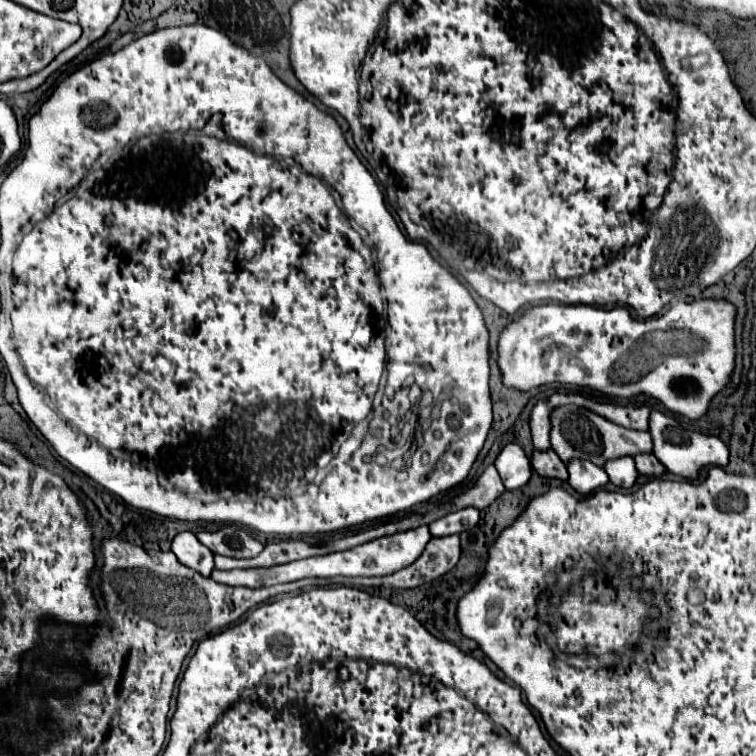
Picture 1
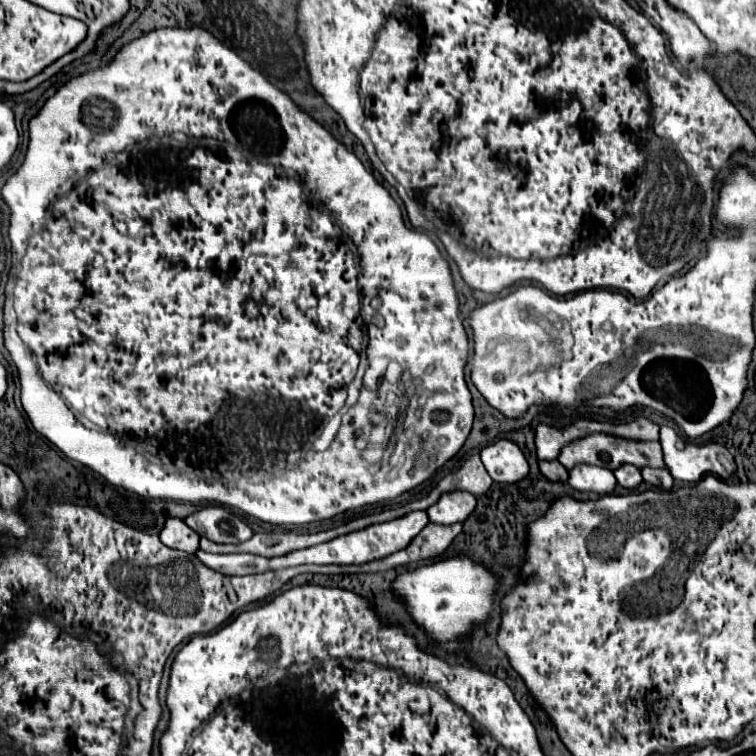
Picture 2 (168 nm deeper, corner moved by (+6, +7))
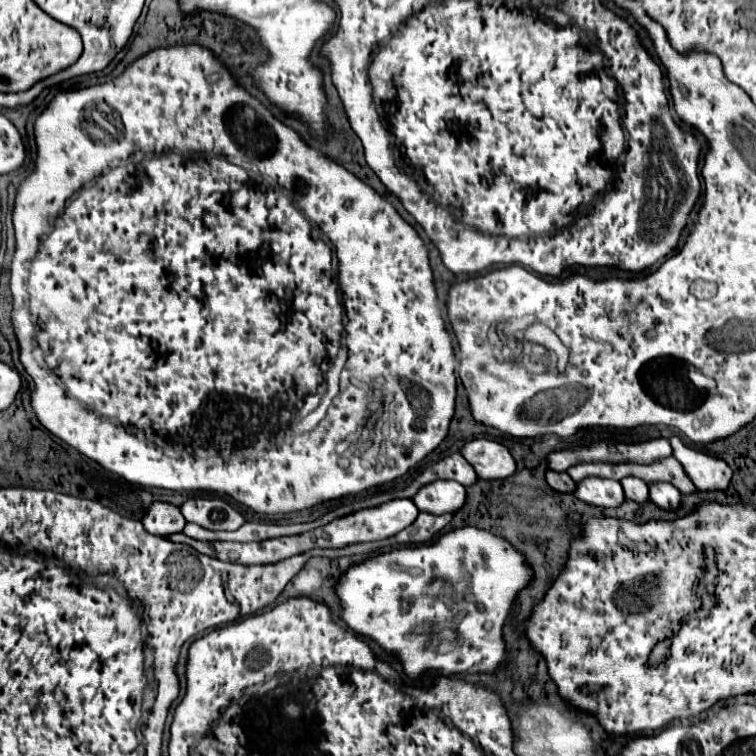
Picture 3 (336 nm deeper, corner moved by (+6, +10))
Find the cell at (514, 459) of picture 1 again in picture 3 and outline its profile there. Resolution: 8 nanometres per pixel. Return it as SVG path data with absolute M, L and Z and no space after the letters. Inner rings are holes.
M473 440L467 442L461 450L463 458L473 466L477 478L493 480L493 478L507 478L515 472L515 460L509 450L495 442L495 440Z

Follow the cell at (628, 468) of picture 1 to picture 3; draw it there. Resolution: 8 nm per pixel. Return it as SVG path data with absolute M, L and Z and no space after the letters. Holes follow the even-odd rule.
M623 478L621 480L621 486L623 486L623 490L625 490L625 496L629 498L629 500L633 500L633 502L639 502L639 504L643 504L643 502L647 502L649 500L649 488L647 488L647 484L643 482L643 480L639 480L639 478Z

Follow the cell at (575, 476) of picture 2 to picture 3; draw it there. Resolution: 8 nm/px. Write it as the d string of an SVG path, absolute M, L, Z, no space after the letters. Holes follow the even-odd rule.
M585 478L577 484L575 496L591 506L599 508L619 508L625 500L623 488L615 480L605 480L605 478Z

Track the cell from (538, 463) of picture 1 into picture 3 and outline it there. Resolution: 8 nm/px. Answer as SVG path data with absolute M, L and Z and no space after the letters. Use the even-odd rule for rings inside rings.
M547 470L547 484L549 484L555 492L561 492L561 494L573 494L575 488L577 488L577 484L567 476L567 472L557 474L557 472Z

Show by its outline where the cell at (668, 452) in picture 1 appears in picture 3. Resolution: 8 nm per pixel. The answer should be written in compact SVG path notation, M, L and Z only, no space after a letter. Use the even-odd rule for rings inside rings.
M677 436L671 438L673 456L681 462L691 482L701 492L713 492L713 490L727 490L729 480L733 476L731 468L715 456L709 456L705 452L697 452L689 446L685 446Z

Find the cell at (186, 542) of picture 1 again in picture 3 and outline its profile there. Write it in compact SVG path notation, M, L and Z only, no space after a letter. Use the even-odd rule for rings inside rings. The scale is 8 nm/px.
M151 502L145 516L141 518L141 524L145 526L147 532L155 536L167 536L167 534L181 532L185 520L177 506L167 502Z

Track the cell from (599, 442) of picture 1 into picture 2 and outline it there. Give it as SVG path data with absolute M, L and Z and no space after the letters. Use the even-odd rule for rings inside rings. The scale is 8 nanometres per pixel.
M595 433L595 435L585 435L583 439L575 439L571 443L567 443L567 447L563 447L563 451L557 457L567 469L575 467L577 463L589 463L589 465L599 465L605 469L615 471L619 465L623 463L631 463L635 467L665 467L663 463L663 453L661 453L661 445L657 441L651 443L643 443L637 439L615 439L611 435L603 435L603 433Z

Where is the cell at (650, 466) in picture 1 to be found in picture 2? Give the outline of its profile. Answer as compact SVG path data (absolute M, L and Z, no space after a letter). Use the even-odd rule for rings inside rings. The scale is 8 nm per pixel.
M643 467L641 475L643 475L643 481L653 485L653 487L659 487L659 489L671 489L673 487L673 477L671 477L671 473L667 469Z

